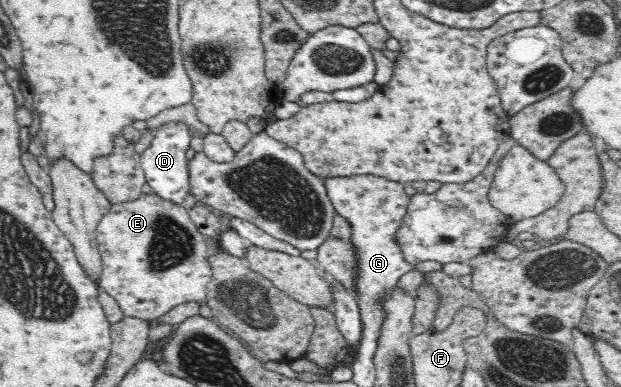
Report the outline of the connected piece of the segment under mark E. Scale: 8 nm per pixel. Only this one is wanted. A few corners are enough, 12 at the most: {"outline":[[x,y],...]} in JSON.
{"outline":[[152,193],[96,227],[100,287],[150,322],[206,301],[211,242]]}

